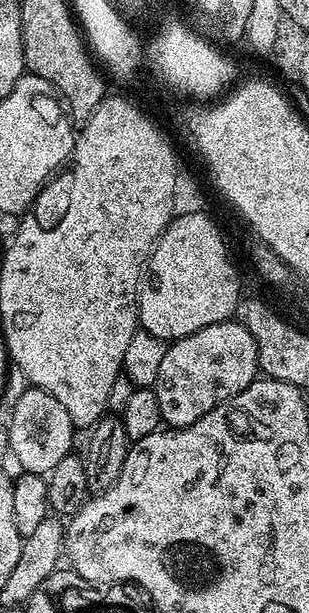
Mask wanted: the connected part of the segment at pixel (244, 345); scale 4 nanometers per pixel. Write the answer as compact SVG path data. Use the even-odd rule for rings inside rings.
M239 322L207 325L187 337L174 339L166 346L159 377L152 386L155 397L159 397L161 422L169 429L195 425L199 417L251 386L258 375L255 337Z

